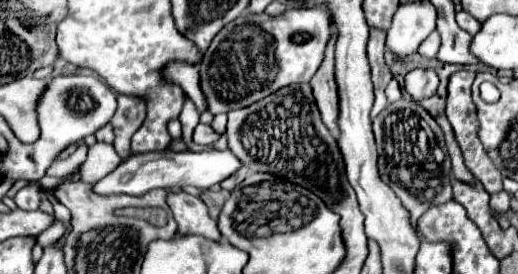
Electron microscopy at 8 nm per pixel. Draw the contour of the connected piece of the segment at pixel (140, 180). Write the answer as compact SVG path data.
M170 149L162 151L148 151L148 153L138 153L130 155L126 161L122 161L112 173L108 173L104 179L100 179L92 191L96 195L132 195L132 197L142 197L144 193L152 189L168 189L176 187L182 189L186 185L194 185L198 189L210 189L216 183L222 183L226 177L230 177L242 163L226 149L226 151L210 151L210 153L194 153L194 151L184 151L184 153L174 153Z

